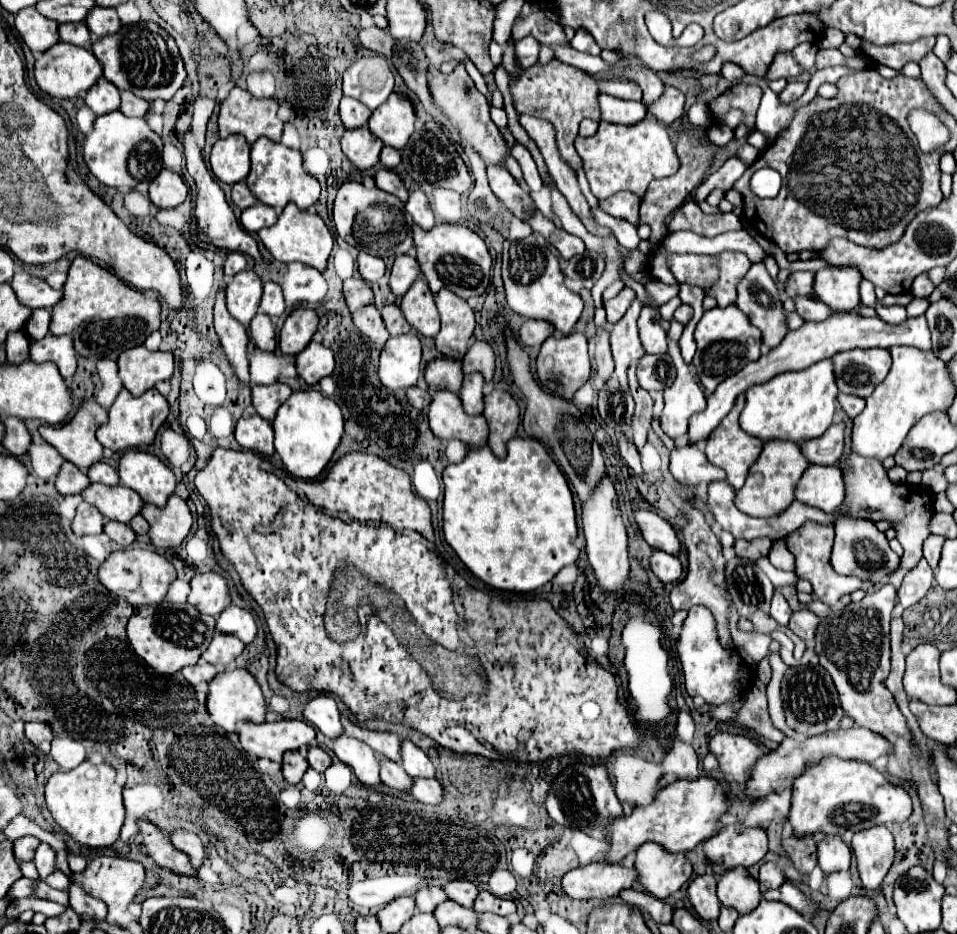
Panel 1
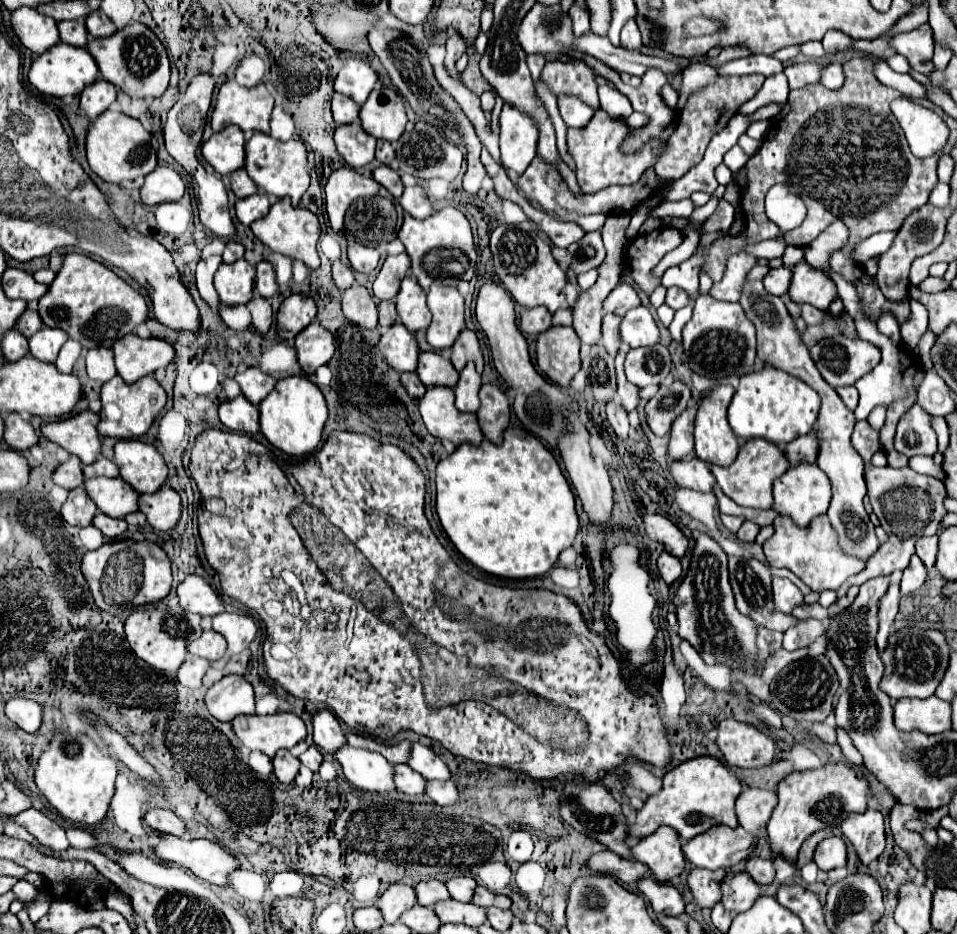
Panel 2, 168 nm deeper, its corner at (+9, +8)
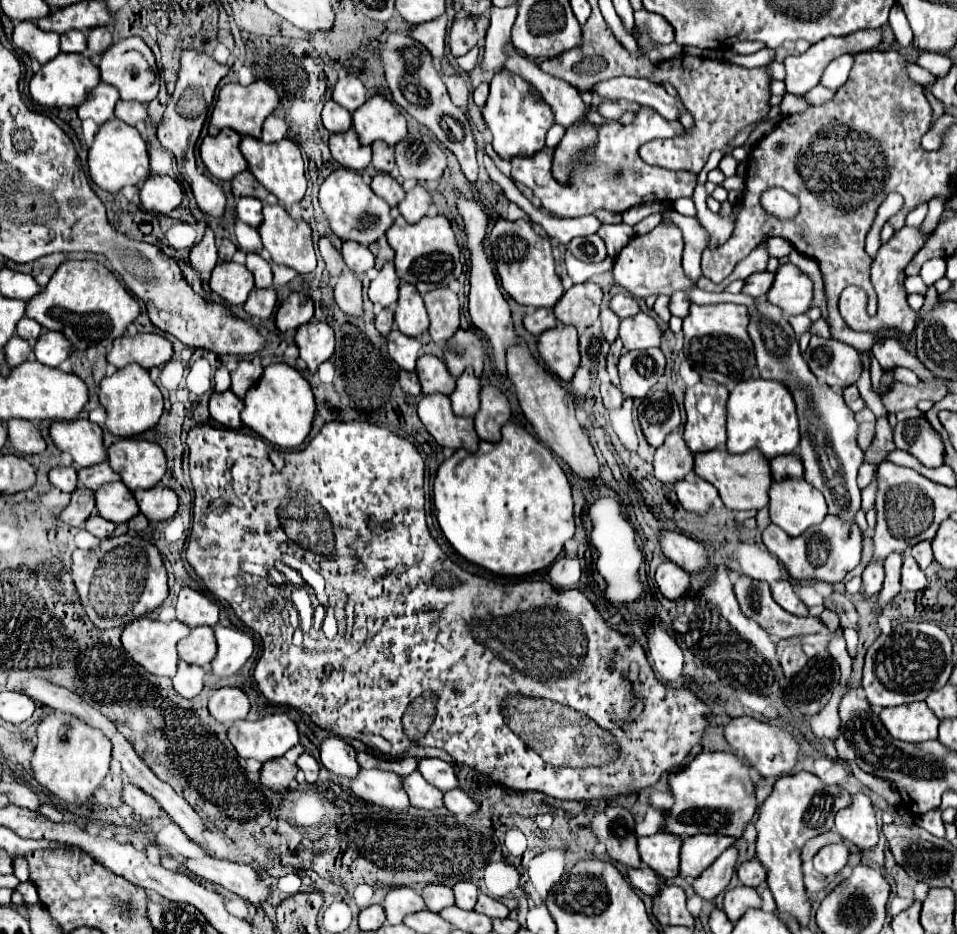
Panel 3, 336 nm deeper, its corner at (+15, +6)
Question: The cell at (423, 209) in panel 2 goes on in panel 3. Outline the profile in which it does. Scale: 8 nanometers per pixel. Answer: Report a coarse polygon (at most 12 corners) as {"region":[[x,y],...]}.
{"region":[[423,186],[407,192],[399,212],[407,222],[419,222],[431,206]]}

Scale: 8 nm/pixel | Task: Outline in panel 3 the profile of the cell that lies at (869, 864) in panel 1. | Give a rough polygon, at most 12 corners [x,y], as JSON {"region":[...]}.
{"region":[[857,792],[835,830],[859,848],[877,844],[871,800]]}

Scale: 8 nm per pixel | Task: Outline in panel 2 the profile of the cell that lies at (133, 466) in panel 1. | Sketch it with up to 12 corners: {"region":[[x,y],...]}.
{"region":[[115,444],[119,476],[139,494],[157,492],[167,464],[153,444]]}

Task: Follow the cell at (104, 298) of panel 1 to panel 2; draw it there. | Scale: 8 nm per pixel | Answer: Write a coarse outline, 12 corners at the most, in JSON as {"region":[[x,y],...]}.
{"region":[[67,254],[43,324],[111,348],[147,302],[101,262]]}

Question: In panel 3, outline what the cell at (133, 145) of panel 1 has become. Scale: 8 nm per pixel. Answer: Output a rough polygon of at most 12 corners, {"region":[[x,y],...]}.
{"region":[[105,122],[89,148],[89,174],[113,194],[149,176],[137,128]]}

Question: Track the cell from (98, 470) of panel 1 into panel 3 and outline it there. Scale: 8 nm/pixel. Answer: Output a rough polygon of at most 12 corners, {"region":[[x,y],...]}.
{"region":[[107,462],[81,468],[79,480],[89,490],[117,482]]}

